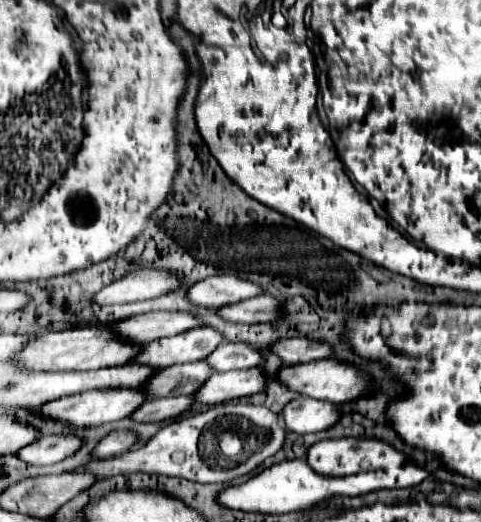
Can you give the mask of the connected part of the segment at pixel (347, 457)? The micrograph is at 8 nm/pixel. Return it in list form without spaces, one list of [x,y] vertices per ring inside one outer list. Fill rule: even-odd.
[[[355,437],[319,441],[309,447],[305,459],[311,465],[311,469],[315,469],[317,473],[327,473],[327,475],[337,475],[337,477],[361,473],[367,469],[391,469],[405,463],[405,455],[395,451],[389,443],[383,443],[379,439],[355,439]]]

